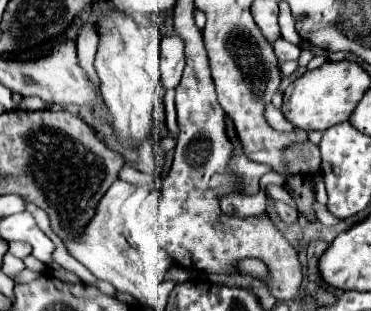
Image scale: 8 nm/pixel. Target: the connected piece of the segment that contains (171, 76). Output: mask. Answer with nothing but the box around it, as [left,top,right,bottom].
[161,36,185,88]

